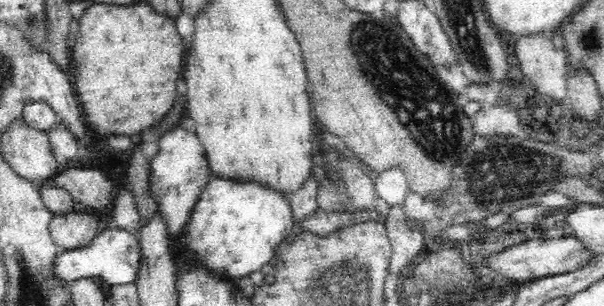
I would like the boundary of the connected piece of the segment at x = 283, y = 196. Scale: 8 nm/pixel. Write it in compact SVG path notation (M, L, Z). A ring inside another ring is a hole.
M212 174L192 211L188 227L190 237L186 244L190 244L190 248L198 252L198 258L204 260L204 264L214 268L218 274L224 274L235 280L260 270L266 262L272 262L278 248L290 238L293 223L294 210L286 190L255 177L245 179Z

